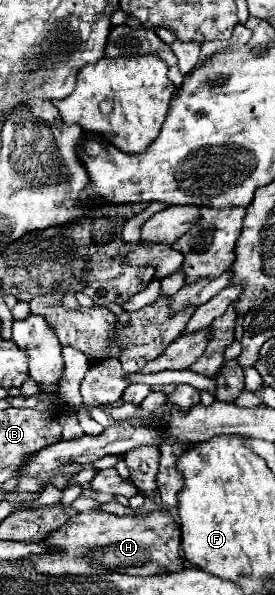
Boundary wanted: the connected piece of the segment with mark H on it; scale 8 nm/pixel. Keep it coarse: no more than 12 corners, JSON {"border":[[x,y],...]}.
{"border":[[78,513],[30,557],[48,575],[158,575],[184,567],[180,525]]}

